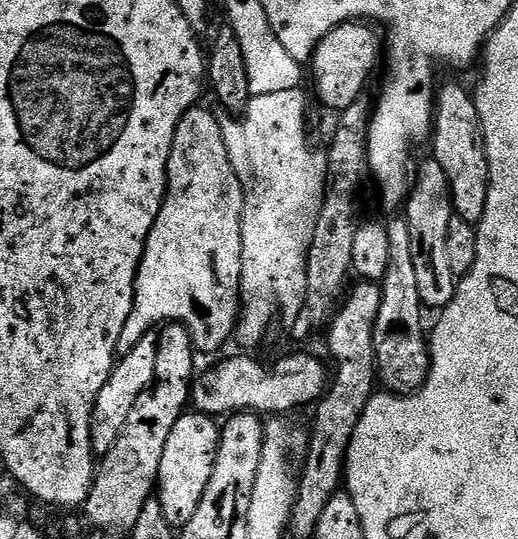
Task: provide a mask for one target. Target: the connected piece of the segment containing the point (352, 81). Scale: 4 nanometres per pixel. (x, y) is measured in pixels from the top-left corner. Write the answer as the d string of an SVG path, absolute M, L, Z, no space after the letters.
M362 21L341 23L324 36L314 51L312 68L314 67L314 87L318 90L318 99L335 113L347 111L355 101L363 98L365 91L362 90L378 63L380 39L366 27L369 26Z

